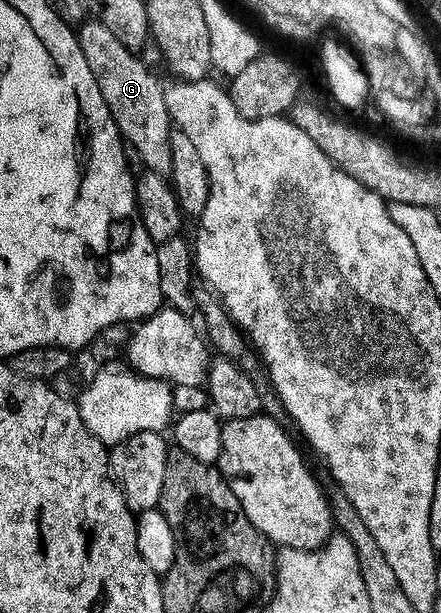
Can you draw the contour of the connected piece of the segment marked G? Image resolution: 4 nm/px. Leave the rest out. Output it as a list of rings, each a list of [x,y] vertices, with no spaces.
[[[86,20],[77,27],[78,43],[96,76],[100,96],[112,112],[112,120],[121,132],[123,141],[139,153],[143,167],[153,174],[167,177],[172,166],[171,138],[172,123],[167,104],[164,102],[163,83],[159,83],[151,70],[130,50],[116,40],[115,34],[97,20]]]

